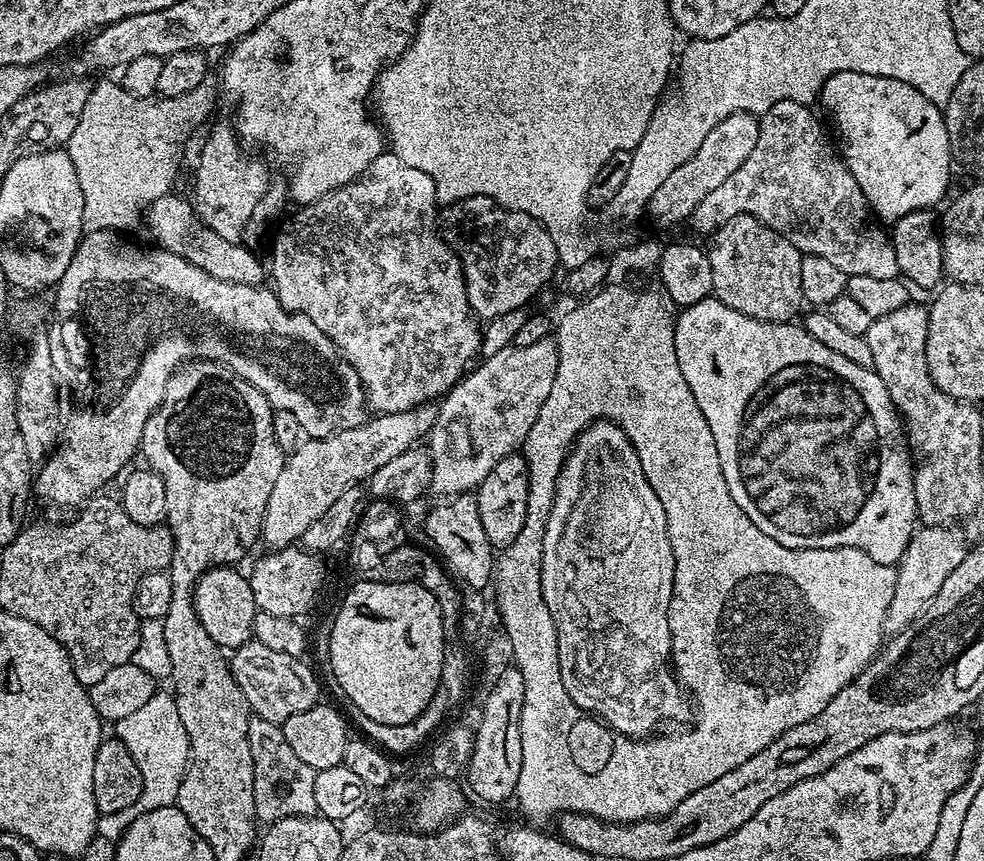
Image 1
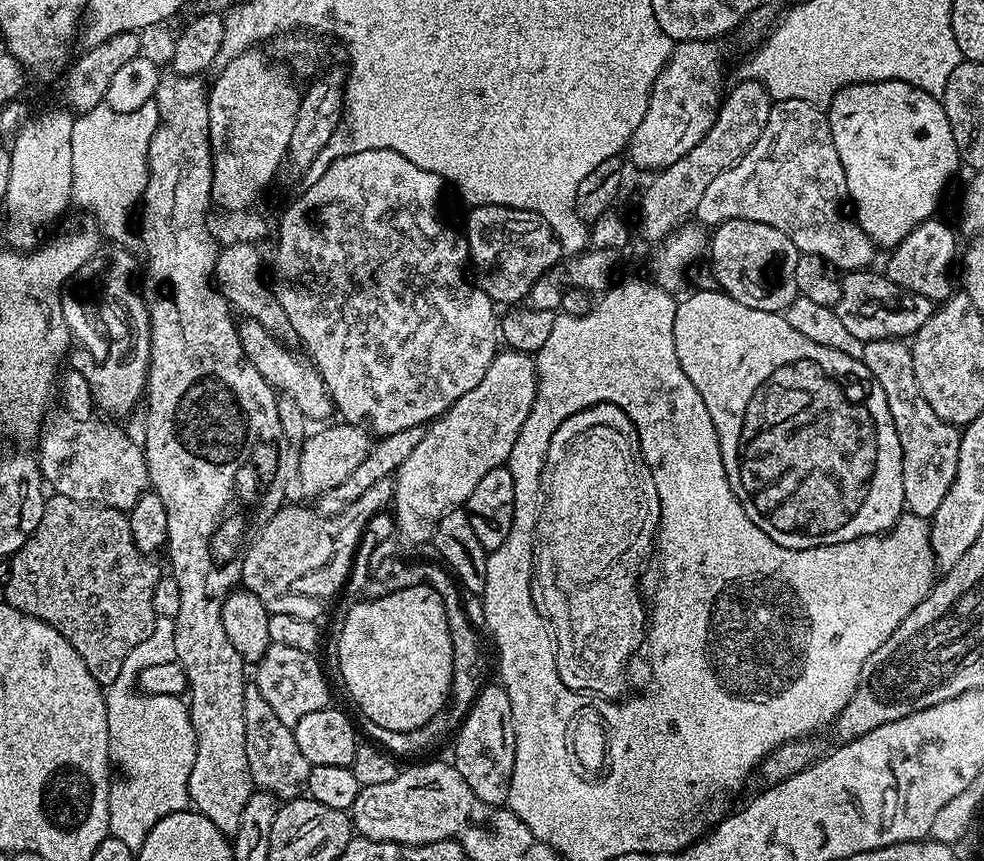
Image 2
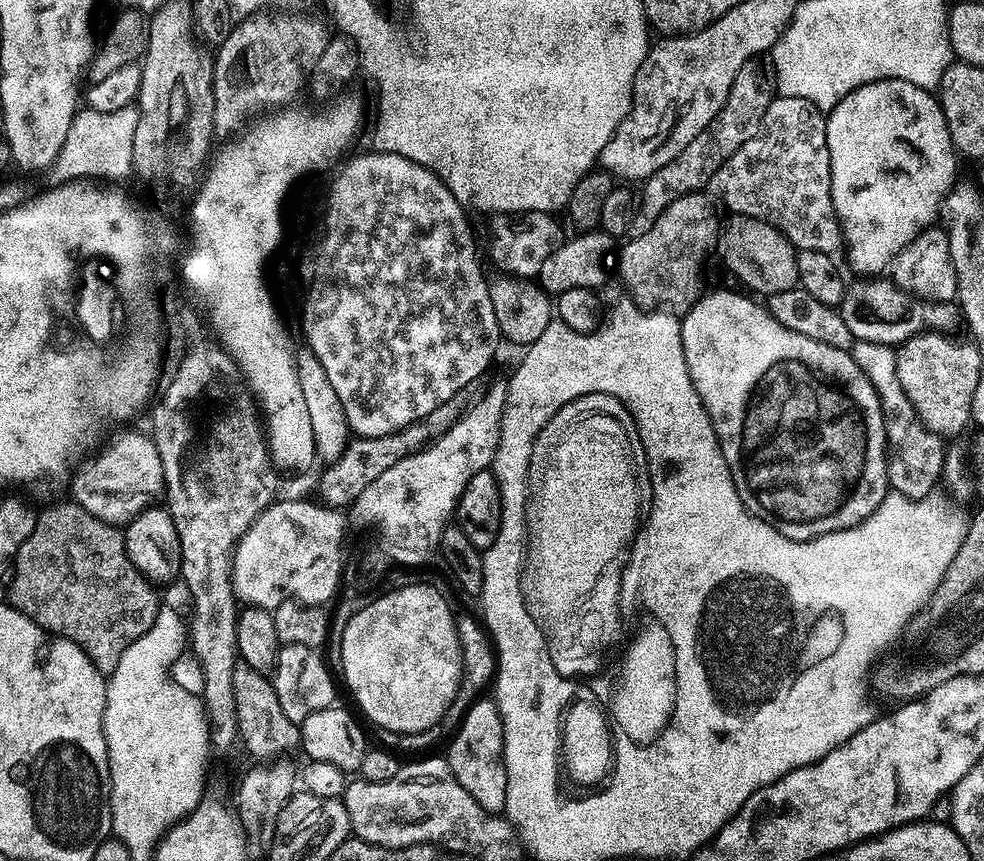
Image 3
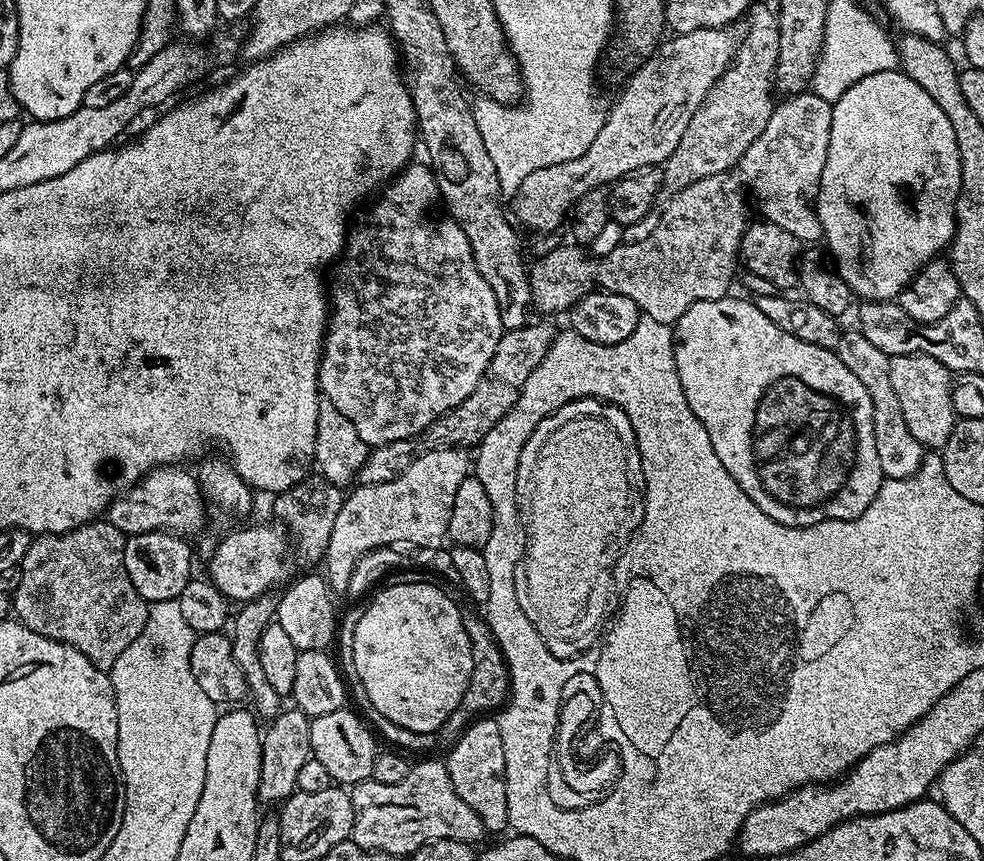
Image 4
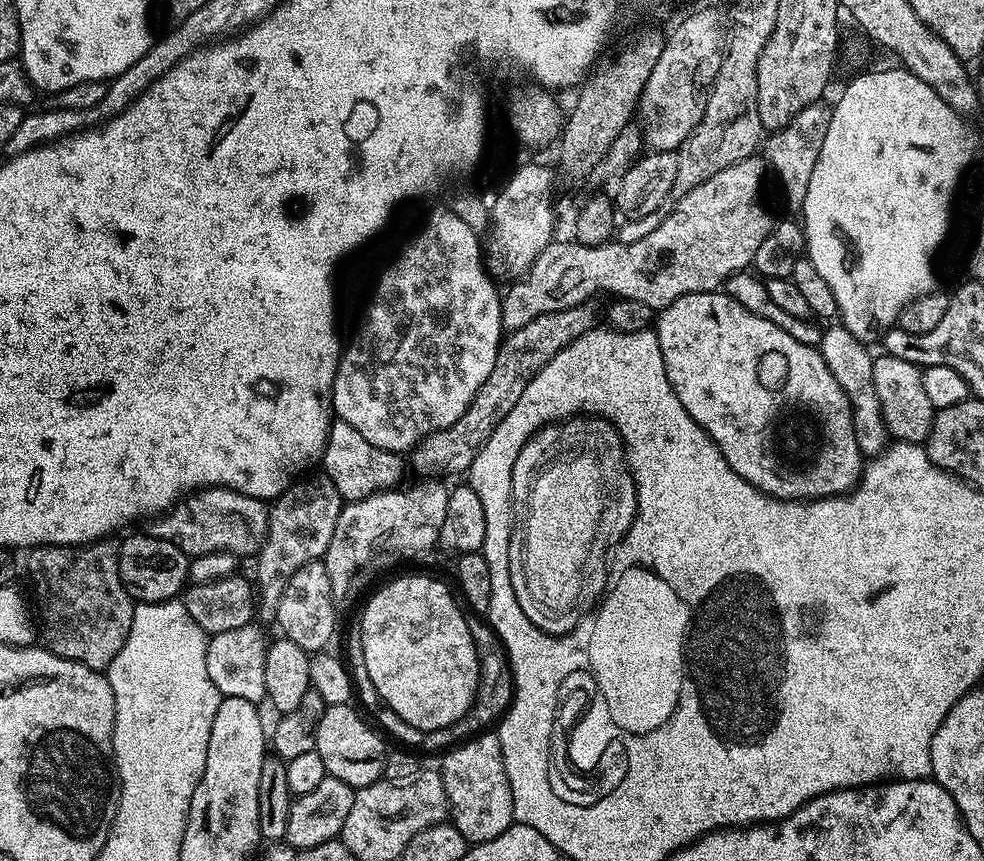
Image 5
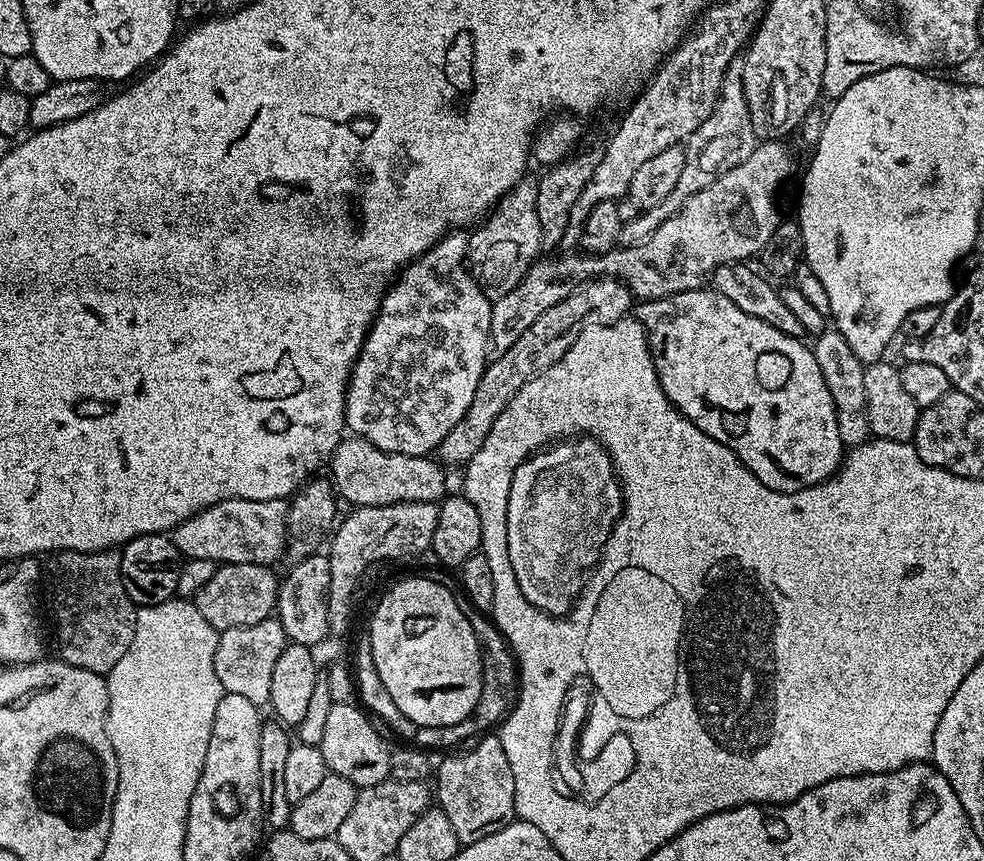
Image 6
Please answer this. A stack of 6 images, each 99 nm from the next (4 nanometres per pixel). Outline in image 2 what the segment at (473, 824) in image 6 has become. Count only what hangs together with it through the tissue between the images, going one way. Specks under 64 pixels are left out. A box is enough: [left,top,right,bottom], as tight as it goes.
[454,682,514,805]

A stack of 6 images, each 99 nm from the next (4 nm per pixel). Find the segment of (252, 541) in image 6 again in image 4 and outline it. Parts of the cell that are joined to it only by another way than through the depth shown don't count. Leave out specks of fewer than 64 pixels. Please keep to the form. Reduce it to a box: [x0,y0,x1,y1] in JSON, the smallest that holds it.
[106,465,206,538]

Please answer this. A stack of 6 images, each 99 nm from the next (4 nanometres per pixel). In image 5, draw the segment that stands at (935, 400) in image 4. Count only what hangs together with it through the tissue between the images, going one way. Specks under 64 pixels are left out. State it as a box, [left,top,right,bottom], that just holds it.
[872,354,937,444]

